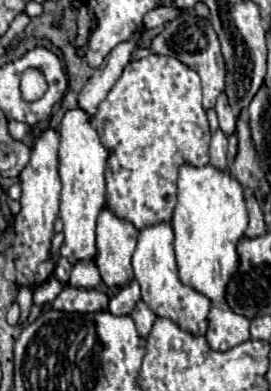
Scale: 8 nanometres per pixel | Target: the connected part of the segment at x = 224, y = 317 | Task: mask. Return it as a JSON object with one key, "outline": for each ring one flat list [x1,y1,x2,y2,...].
{"outline":[[211,307,209,331,205,337,213,351,229,351,251,339,249,319,243,315,237,315,229,309]]}

